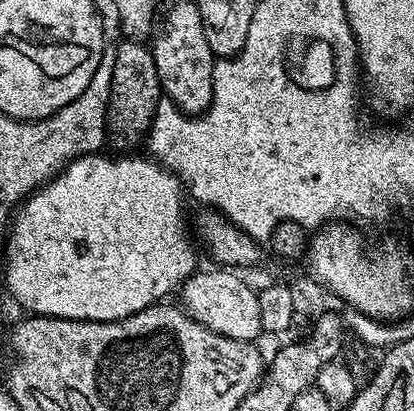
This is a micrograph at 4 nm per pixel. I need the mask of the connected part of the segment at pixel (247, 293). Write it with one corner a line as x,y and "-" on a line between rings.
198,270
185,279
179,289
180,307
188,312
195,322
236,340
256,341
262,335
259,322
259,298
255,288
252,288
241,275
233,270
213,270
204,272

